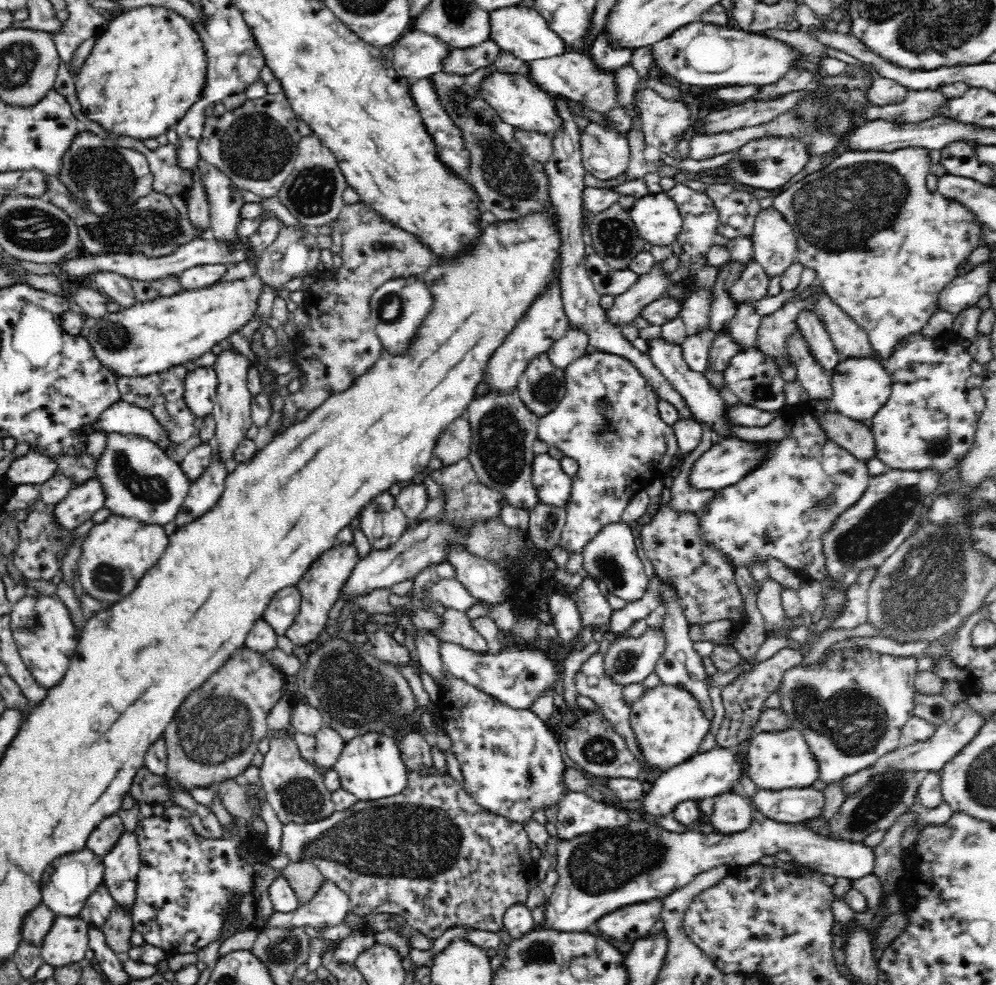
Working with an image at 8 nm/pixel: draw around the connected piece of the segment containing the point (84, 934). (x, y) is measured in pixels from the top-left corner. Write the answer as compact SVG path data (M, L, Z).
M56 916L40 946L44 962L55 968L82 960L89 949L88 927L79 917Z

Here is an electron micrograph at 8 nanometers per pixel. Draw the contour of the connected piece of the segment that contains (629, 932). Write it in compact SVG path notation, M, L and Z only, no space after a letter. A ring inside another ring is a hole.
M664 898L626 906L604 916L596 928L613 939L633 943L640 937L655 932L654 924L661 920Z

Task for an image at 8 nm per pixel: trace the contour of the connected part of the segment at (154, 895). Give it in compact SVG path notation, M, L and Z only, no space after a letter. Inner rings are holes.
M180 805L170 806L165 808L164 813L161 816L149 816L148 818L140 817L137 826L135 828L136 833L138 833L139 848L141 851L141 866L139 869L139 874L137 877L136 884L136 898L134 898L134 906L131 908L133 913L133 922L135 930L140 932L144 938L145 944L150 944L150 946L156 946L165 952L166 960L176 956L176 954L194 954L198 952L201 948L212 942L218 942L222 938L222 930L224 930L224 925L227 924L229 919L236 919L237 931L248 930L252 936L260 930L267 926L268 922L277 914L276 908L272 903L270 898L271 885L278 879L283 877L283 871L276 870L270 866L270 862L273 861L275 854L267 848L267 842L264 835L255 834L250 836L250 838L242 838L240 836L240 826L238 826L238 820L240 818L232 816L232 826L230 828L222 828L222 836L216 839L206 839L202 835L197 834L190 824L189 821L190 811L188 809L181 807Z

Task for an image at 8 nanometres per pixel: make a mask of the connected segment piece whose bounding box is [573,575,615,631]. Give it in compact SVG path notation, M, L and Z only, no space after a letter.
M585 575L584 590L576 590L575 605L583 628L605 630L610 624L610 618L615 613L614 608L608 604L604 594L598 588L598 582Z

